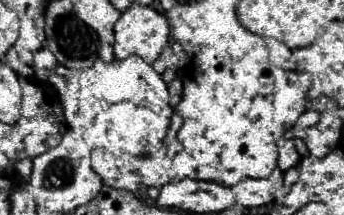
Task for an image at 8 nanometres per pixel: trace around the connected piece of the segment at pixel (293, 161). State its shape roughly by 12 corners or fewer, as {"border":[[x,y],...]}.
{"border":[[293,141],[279,149],[279,169],[287,171],[301,161]]}

